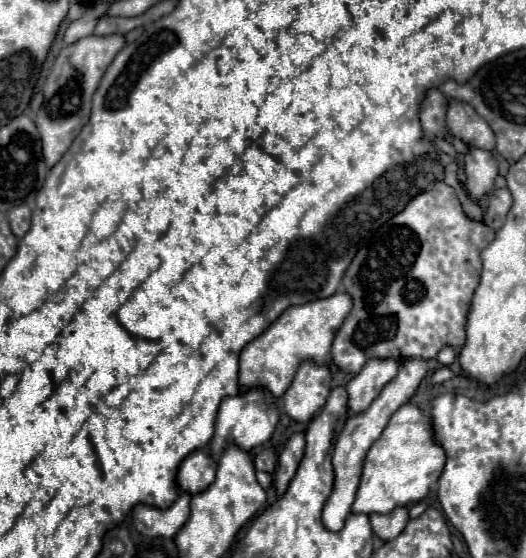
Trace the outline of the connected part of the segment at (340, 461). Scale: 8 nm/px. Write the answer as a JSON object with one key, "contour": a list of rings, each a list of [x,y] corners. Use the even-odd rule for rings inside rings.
{"contour":[[[404,360],[400,364],[400,370],[396,374],[396,378],[392,382],[388,382],[384,386],[384,390],[378,394],[378,398],[370,404],[370,408],[362,414],[356,414],[352,418],[346,420],[336,444],[334,444],[334,454],[332,454],[332,466],[334,466],[334,488],[332,494],[328,496],[324,510],[322,510],[322,522],[324,528],[330,532],[340,532],[344,528],[344,522],[350,514],[352,502],[354,502],[354,494],[360,482],[360,474],[362,474],[362,464],[366,458],[366,452],[370,448],[370,444],[374,440],[378,440],[378,436],[382,434],[384,426],[388,424],[390,416],[404,404],[408,402],[408,398],[416,392],[416,388],[420,386],[422,378],[428,374],[428,370],[434,370],[438,366],[436,360]]]}

